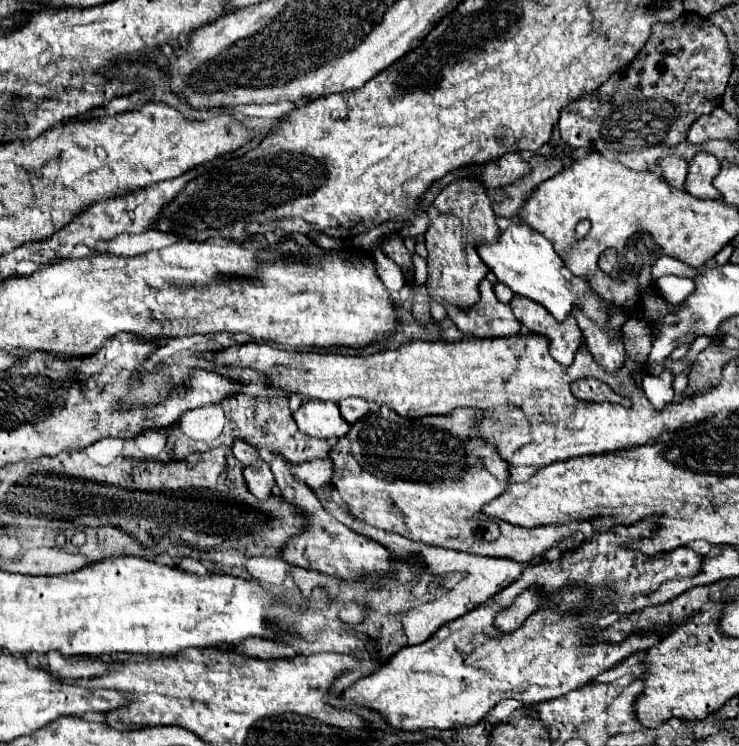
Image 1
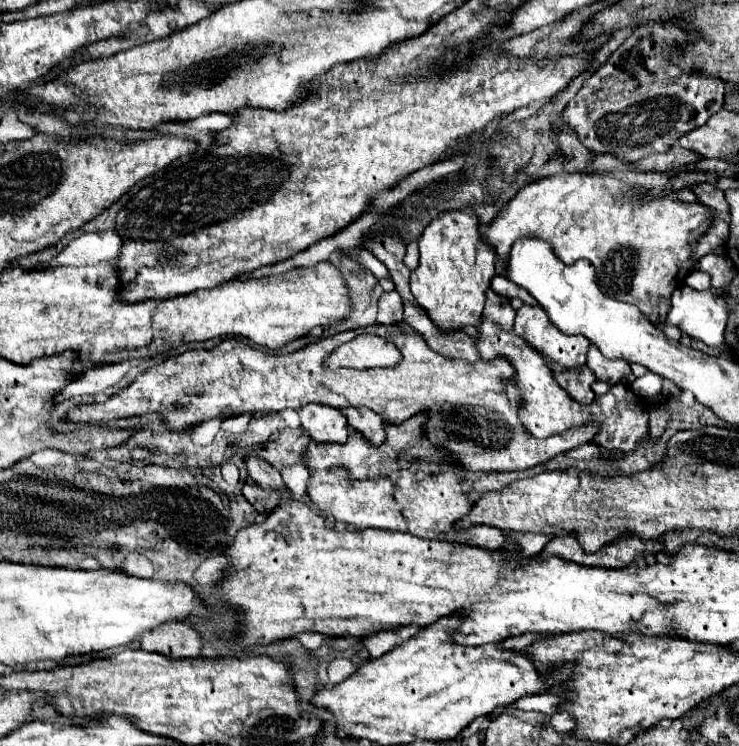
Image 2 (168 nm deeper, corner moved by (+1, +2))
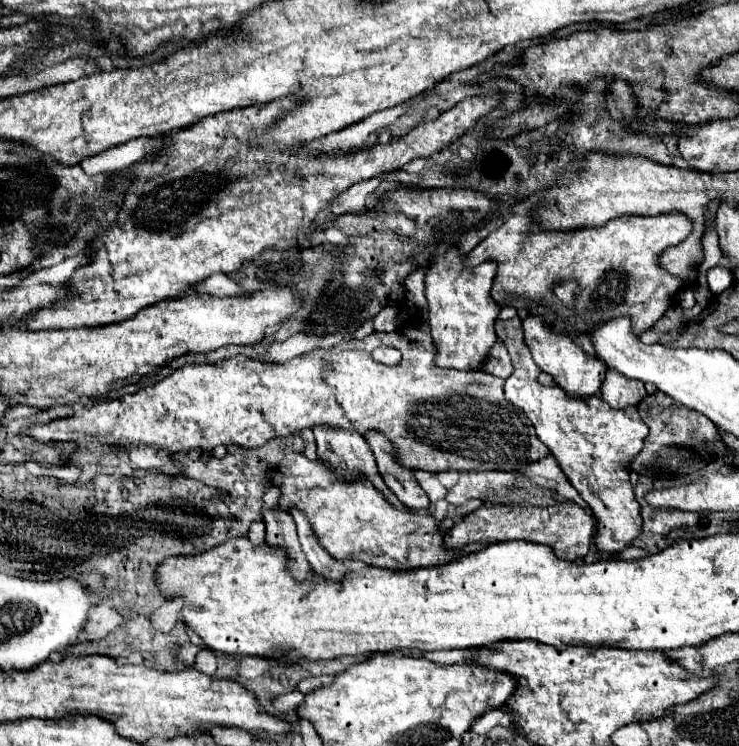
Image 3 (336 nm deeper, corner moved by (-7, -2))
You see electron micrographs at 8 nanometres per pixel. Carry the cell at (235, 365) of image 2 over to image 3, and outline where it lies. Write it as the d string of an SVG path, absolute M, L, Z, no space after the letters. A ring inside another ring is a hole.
M407 327L407 329L399 329L399 331L391 331L391 333L383 333L383 331L375 331L371 335L367 335L365 339L349 339L343 341L335 347L329 349L315 349L311 353L299 355L295 359L289 359L285 363L263 363L263 361L255 361L249 357L233 357L227 361L221 361L217 365L209 365L209 363L193 363L193 365L185 365L175 369L169 377L165 377L163 381L145 387L133 395L123 395L119 399L111 399L99 405L93 405L89 409L85 409L81 415L73 415L63 419L51 421L43 424L43 441L60 442L69 441L69 439L79 439L81 435L97 435L101 437L103 443L115 443L121 447L131 447L135 443L145 443L157 449L167 449L173 453L181 453L181 451L193 451L193 449L203 449L203 451L211 451L219 445L243 445L243 447L261 447L263 443L267 443L273 437L285 437L289 433L297 433L303 427L315 427L315 425L331 425L331 427L343 427L343 429L355 429L359 433L365 433L367 429L379 429L383 431L393 445L397 445L399 449L399 461L405 467L411 469L423 469L423 471L517 471L519 467L527 465L527 463L535 463L543 457L549 455L549 449L537 439L535 429L531 425L531 421L525 417L525 413L521 409L515 409L509 401L505 401L503 397L503 379L501 377L493 377L485 371L453 371L453 369L441 369L435 365L435 345L433 339L427 331L421 331L419 327ZM369 345L395 345L399 351L403 351L403 359L397 367L383 367L375 361L369 359ZM323 363L331 363L333 369L325 369Z

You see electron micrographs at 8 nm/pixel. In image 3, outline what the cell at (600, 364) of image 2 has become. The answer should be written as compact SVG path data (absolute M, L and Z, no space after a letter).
M615 369L607 371L605 381L601 383L601 397L617 409L637 405L647 395L643 381L633 381Z

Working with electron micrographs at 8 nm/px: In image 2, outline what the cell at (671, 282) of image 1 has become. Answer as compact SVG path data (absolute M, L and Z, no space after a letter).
M693 271L689 277L687 277L687 285L697 289L697 291L705 291L711 287L711 275L705 273L705 271Z

